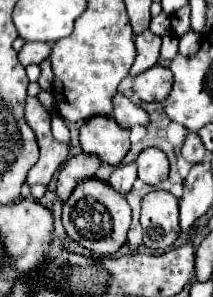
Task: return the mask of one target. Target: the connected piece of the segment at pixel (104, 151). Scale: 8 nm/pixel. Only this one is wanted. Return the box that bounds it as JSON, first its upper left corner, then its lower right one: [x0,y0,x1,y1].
[79,117,129,165]

